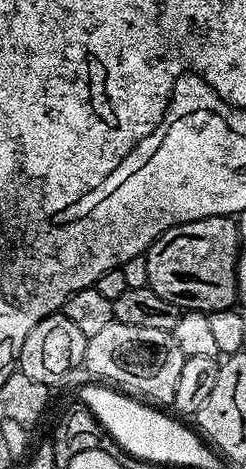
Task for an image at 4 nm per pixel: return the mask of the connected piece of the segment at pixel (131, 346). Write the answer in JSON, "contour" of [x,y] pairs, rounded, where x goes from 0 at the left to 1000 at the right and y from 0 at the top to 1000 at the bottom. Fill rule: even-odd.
{"contour":[[[463,682],[398,714],[354,721],[337,765],[346,787],[386,802],[374,806],[463,825],[512,846],[541,846],[618,868],[707,866],[720,806],[736,800],[752,763],[691,708],[638,706],[638,697],[524,697]]]}

